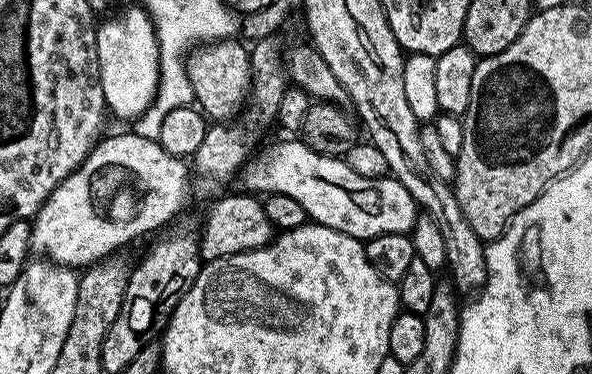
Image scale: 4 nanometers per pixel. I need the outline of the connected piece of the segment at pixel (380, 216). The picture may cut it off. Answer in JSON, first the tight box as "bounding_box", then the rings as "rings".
{"bounding_box":[241,141,417,240],"rings":[[[301,141],[295,143],[279,143],[276,147],[268,149],[264,155],[256,154],[242,168],[241,179],[248,192],[266,193],[267,195],[284,195],[293,197],[293,201],[305,208],[308,220],[325,225],[329,229],[337,229],[346,235],[352,235],[354,239],[368,240],[385,233],[408,234],[415,226],[417,218],[417,204],[415,198],[393,177],[374,179],[373,177],[361,177],[353,173],[349,165],[334,155],[322,155],[313,149],[309,149]]]}

